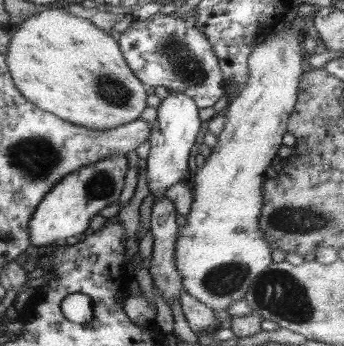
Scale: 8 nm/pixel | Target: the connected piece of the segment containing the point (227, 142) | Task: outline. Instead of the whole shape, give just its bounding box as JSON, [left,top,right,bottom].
[174,22,304,311]

